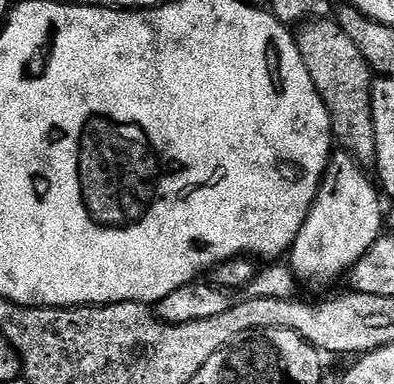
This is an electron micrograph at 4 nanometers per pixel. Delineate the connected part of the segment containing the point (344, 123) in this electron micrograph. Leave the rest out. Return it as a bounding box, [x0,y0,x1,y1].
[295,19,377,169]

